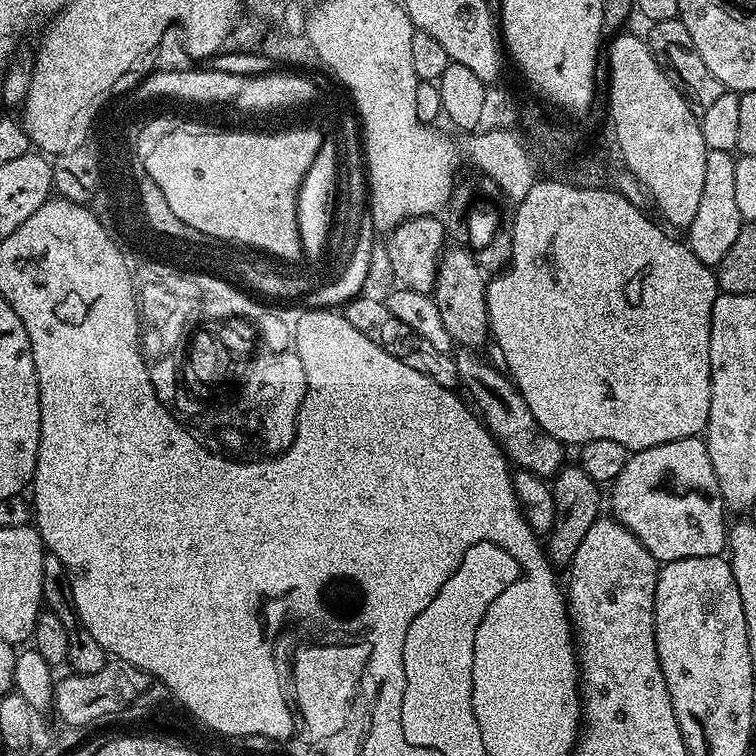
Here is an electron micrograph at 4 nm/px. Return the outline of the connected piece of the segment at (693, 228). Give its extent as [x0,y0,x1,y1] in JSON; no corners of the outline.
[686,150,746,266]

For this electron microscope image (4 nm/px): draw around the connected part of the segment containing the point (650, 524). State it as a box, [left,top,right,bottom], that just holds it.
[610,436,726,562]

